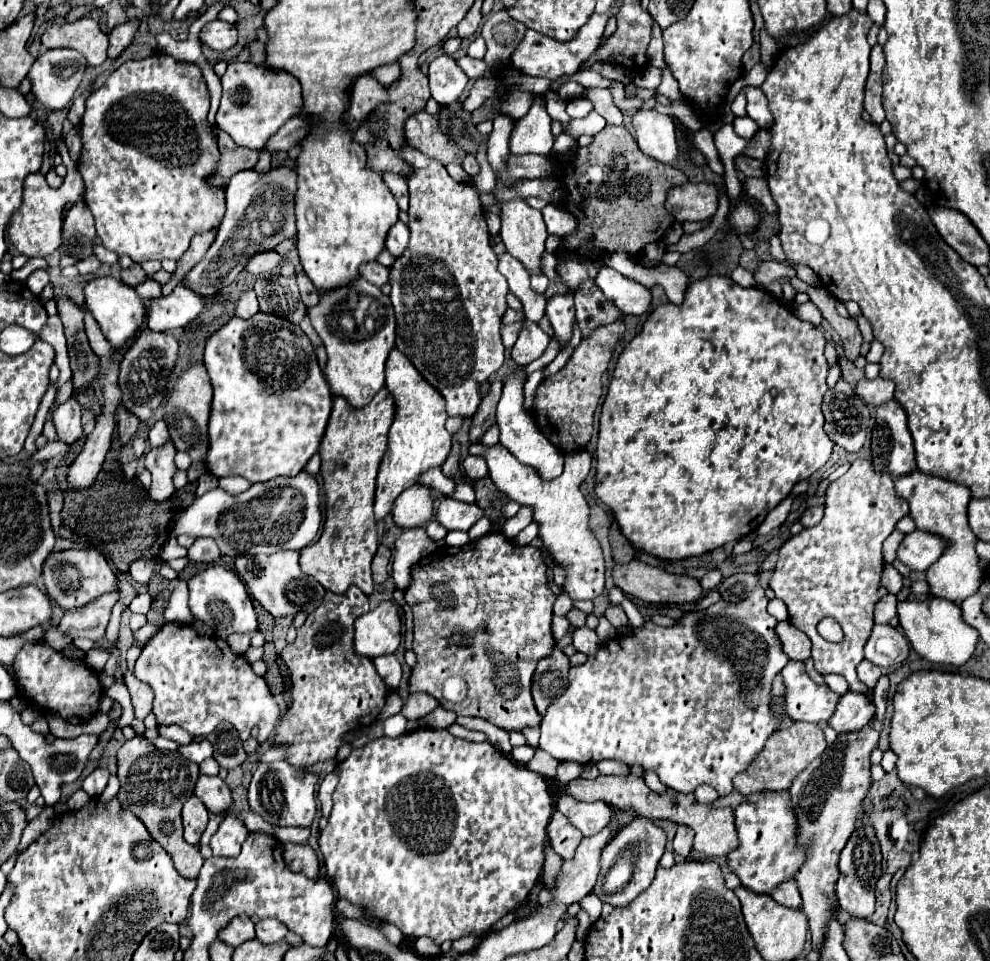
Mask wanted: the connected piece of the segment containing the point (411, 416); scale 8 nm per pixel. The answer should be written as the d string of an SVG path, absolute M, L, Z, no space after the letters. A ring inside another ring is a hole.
M396 349L390 351L386 359L386 389L394 397L396 415L388 431L388 449L380 463L378 481L376 481L376 503L374 503L376 519L382 519L384 515L390 513L394 499L404 489L412 487L422 471L430 467L440 467L446 461L452 447L450 434L454 435L458 432L464 420L461 417L448 418L444 399L440 397L440 393L432 389L432 385Z

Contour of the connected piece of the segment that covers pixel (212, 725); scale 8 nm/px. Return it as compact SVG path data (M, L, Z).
M166 623L150 639L150 643L142 647L142 653L134 667L134 675L140 681L148 683L154 691L154 715L158 725L180 725L194 737L208 735L218 727L218 723L228 721L230 725L236 727L242 741L254 737L256 741L264 743L270 739L280 719L278 703L274 701L266 681L262 677L256 677L244 655L236 655L230 649L230 645L222 639L200 635L192 625Z

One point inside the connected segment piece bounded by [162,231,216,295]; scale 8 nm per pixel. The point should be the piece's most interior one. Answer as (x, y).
(200, 243)

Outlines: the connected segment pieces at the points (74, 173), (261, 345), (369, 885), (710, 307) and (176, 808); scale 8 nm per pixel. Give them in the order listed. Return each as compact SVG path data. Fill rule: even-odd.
M62 137L55 141L63 164L67 167L66 181L60 189L52 189L44 175L30 173L24 179L24 199L18 211L12 215L8 225L8 251L10 255L26 255L26 257L46 257L54 253L62 243L62 211L66 209L66 203L80 201L84 195L84 181L78 171L77 164L69 156L68 149Z
M262 311L246 321L234 315L226 325L208 335L204 365L214 389L208 419L206 469L214 477L240 475L250 483L264 483L280 475L298 475L318 451L332 409L330 385L318 367L314 347L304 331L288 319Z
M414 729L402 733L394 739L380 737L362 749L352 749L350 757L340 763L338 787L332 795L334 809L328 817L328 825L320 833L320 851L326 867L328 879L334 883L338 897L346 897L352 903L368 909L378 919L400 927L406 937L430 937L438 945L444 941L456 941L468 933L484 935L492 923L510 911L516 911L528 897L530 889L536 885L544 865L546 847L546 825L550 823L554 811L554 799L548 791L548 783L542 775L526 769L524 765L512 763L504 753L492 747L488 741L472 743L450 735L446 729Z
M712 275L706 279L694 281L682 305L658 305L648 321L644 323L638 337L634 337L628 347L618 357L612 381L608 385L608 395L602 403L600 413L600 433L596 449L596 495L604 505L614 513L614 519L630 543L632 549L644 551L658 559L684 559L694 555L704 555L716 547L722 547L730 541L738 541L764 521L764 517L792 491L798 481L808 479L816 473L832 453L832 441L824 433L824 415L822 415L822 397L828 391L826 373L828 363L824 357L824 333L812 323L800 321L788 307L778 303L774 295L764 289L744 289L732 279L722 275Z
M130 739L118 751L118 779L122 783L118 799L122 805L140 817L150 835L172 855L172 861L180 875L196 879L204 863L200 849L190 845L182 837L182 805L194 795L198 781L198 763L184 759L178 751L160 751L144 739Z

